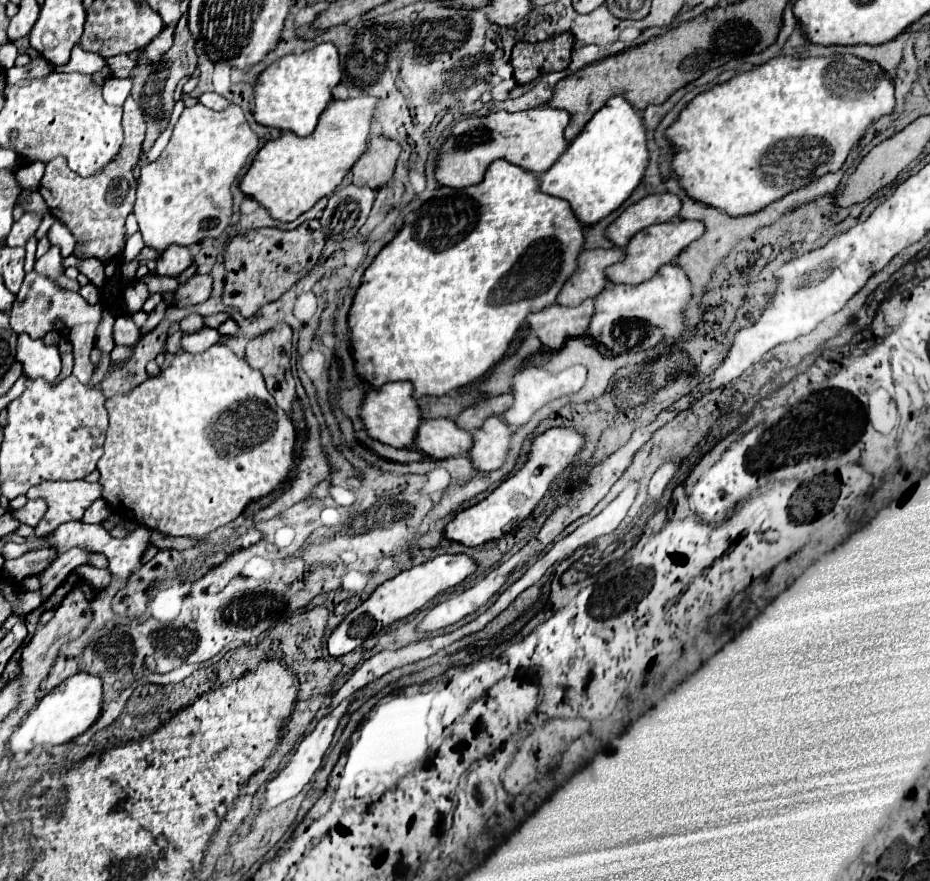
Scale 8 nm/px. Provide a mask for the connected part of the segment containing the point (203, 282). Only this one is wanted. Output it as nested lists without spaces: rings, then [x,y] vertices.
[[[194,275],[186,283],[180,283],[174,291],[174,307],[190,307],[206,301],[212,291],[210,275]]]

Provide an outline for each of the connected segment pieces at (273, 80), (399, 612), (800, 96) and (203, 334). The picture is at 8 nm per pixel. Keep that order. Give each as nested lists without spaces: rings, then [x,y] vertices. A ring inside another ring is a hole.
[[[320,43],[318,47],[286,55],[272,65],[268,65],[254,89],[254,109],[252,115],[256,123],[266,127],[276,127],[280,131],[292,131],[306,137],[314,131],[320,113],[332,101],[332,89],[340,83],[340,61],[338,51],[332,43]]]
[[[440,555],[434,557],[428,563],[416,565],[408,571],[402,571],[400,575],[396,575],[394,579],[384,581],[362,605],[358,605],[354,611],[350,611],[330,633],[326,647],[328,653],[332,657],[342,657],[350,651],[354,651],[356,647],[360,647],[366,637],[376,635],[382,627],[408,617],[410,613],[422,609],[430,599],[434,599],[434,595],[458,585],[460,581],[464,581],[470,573],[476,571],[476,561],[470,559],[468,555]]]
[[[834,55],[834,57],[808,57],[808,59],[794,59],[794,57],[774,57],[764,65],[758,65],[746,73],[738,73],[734,75],[730,81],[714,85],[712,89],[696,95],[678,115],[678,119],[666,129],[666,139],[670,141],[670,145],[674,147],[674,157],[672,157],[672,171],[676,173],[680,187],[688,193],[688,197],[702,201],[704,205],[712,205],[714,209],[720,209],[732,217],[736,215],[748,215],[748,213],[756,213],[760,209],[764,209],[766,205],[770,205],[772,201],[778,201],[780,197],[788,195],[794,189],[800,189],[804,185],[808,185],[812,179],[822,177],[826,173],[838,171],[842,167],[842,163],[846,161],[850,149],[862,139],[866,127],[880,119],[882,115],[892,113],[894,109],[894,85],[892,81],[886,77],[886,73],[876,65],[876,63],[868,63],[864,59],[856,59],[852,55]]]
[[[204,327],[196,333],[182,333],[182,339],[180,339],[180,349],[184,351],[190,351],[190,353],[200,353],[204,351],[206,347],[212,347],[214,343],[220,341],[220,333],[216,329],[210,329],[210,327]]]

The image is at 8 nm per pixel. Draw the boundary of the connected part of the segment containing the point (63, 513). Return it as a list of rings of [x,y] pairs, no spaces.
[[[44,481],[32,487],[26,497],[28,499],[44,499],[46,515],[40,525],[34,527],[34,537],[50,535],[58,525],[66,521],[80,521],[84,511],[102,495],[100,483],[88,481]]]

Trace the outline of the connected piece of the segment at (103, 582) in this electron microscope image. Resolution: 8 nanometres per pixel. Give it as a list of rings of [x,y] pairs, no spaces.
[[[86,564],[76,567],[74,574],[82,576],[83,579],[91,582],[93,587],[97,590],[105,589],[111,581],[111,573],[108,568],[98,569]]]

